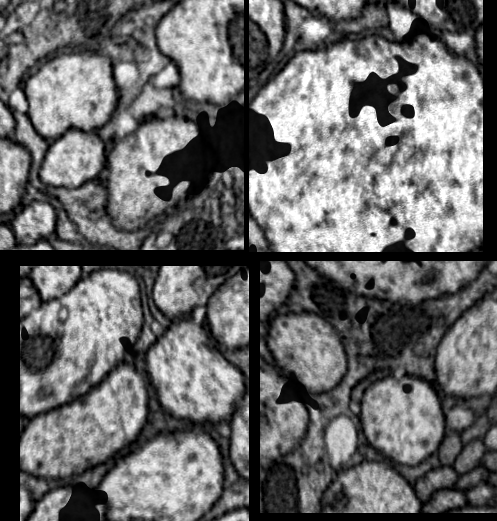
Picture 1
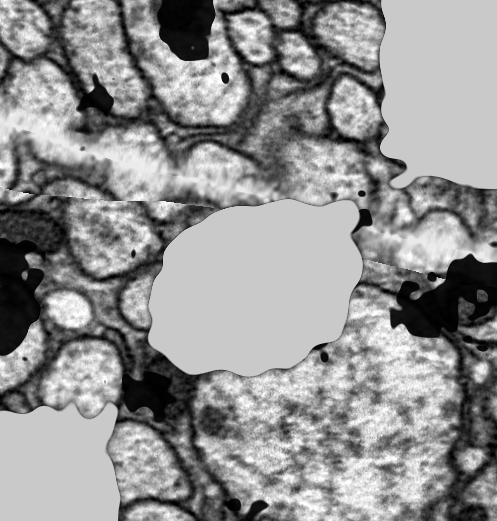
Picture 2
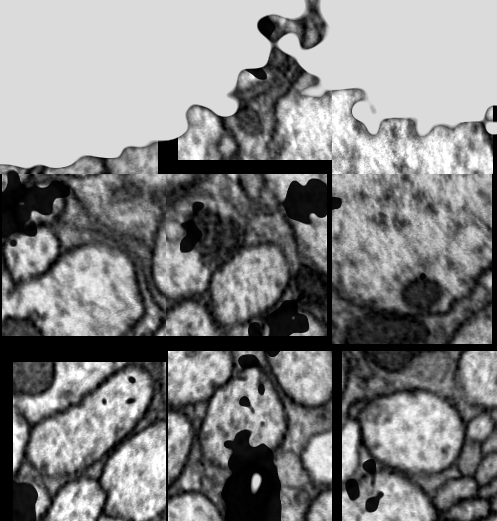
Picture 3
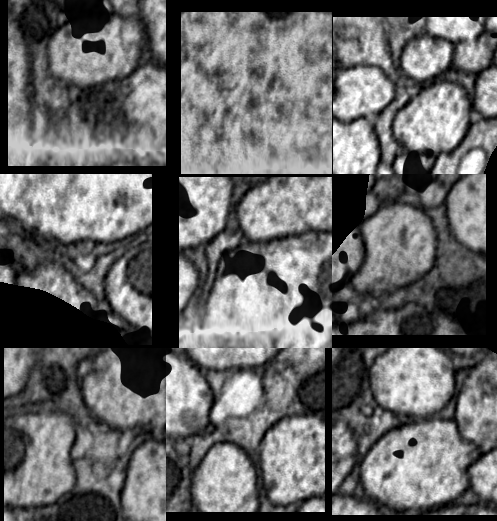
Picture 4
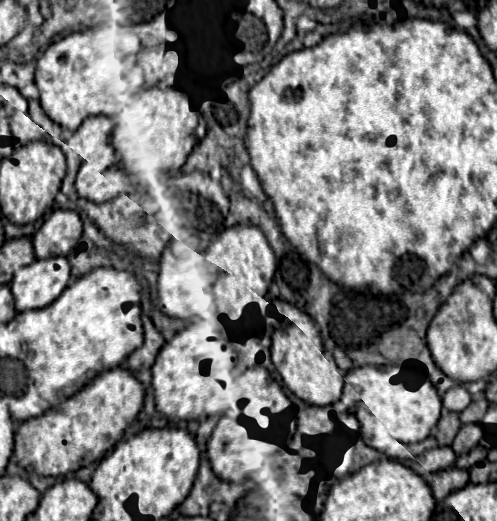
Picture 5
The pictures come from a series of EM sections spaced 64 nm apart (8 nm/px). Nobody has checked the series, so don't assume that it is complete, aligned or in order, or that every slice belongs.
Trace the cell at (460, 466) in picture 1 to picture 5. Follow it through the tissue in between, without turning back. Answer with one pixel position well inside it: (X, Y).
(471, 434)

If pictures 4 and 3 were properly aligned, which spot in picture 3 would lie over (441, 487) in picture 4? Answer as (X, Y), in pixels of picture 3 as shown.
(124, 461)

